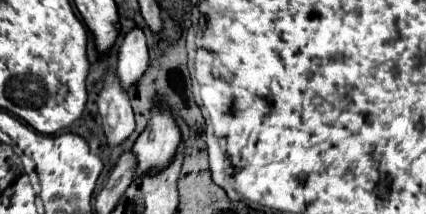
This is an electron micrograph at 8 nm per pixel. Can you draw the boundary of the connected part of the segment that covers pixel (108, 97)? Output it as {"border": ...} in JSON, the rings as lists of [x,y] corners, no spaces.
{"border":[[[107,72],[105,86],[99,94],[99,114],[103,118],[103,132],[107,144],[119,146],[123,144],[135,130],[133,110],[127,98],[127,92],[119,84],[119,76],[115,72]]]}

